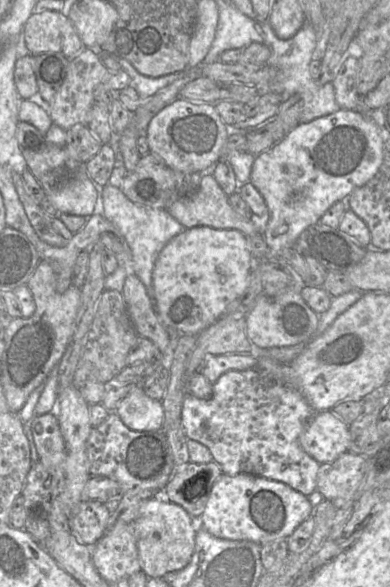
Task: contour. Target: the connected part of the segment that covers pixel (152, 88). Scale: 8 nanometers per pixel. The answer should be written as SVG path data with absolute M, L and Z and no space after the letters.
M117 60L131 79L129 87L134 88L144 101L136 111L132 112L132 119L127 126L127 128L135 128L140 136L144 134L147 136L147 128L151 119L176 100L180 90L188 82L202 76L201 68L195 68L152 78L140 74L127 60Z

